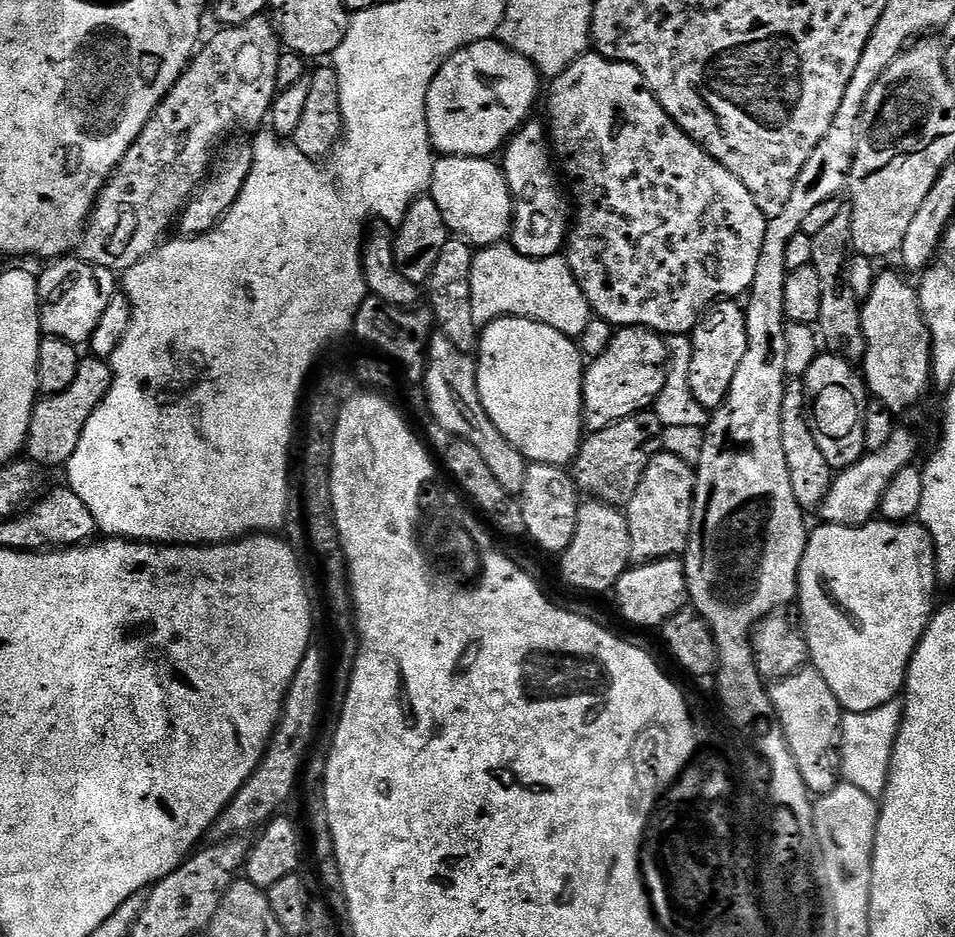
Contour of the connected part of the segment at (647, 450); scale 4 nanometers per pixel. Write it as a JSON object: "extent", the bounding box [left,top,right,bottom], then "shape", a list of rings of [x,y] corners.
{"extent":[574,411,664,509],"shape":[[[655,411],[640,412],[625,420],[619,420],[606,430],[598,430],[583,437],[580,453],[574,461],[574,481],[577,489],[585,497],[600,500],[612,508],[623,509],[634,498],[634,490],[638,490],[638,482],[642,482],[642,474],[646,474],[646,466],[661,451],[661,436],[664,425]]]}

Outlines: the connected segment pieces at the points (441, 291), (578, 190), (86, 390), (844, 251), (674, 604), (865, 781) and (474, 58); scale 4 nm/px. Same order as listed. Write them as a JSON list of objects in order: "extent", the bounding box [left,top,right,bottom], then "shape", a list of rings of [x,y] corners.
[{"extent":[426,238,478,353],"shape":[[[450,238],[446,246],[442,246],[442,254],[438,254],[438,262],[434,262],[434,270],[426,281],[426,304],[428,300],[427,307],[435,327],[450,338],[458,350],[466,353],[471,353],[478,344],[478,325],[472,309],[473,255],[472,245],[459,238]]]},{"extent":[546,54,769,338],"shape":[[[585,54],[566,66],[566,70],[554,77],[551,84],[552,89],[548,92],[546,135],[555,163],[566,181],[570,204],[574,209],[566,237],[566,259],[582,294],[588,300],[588,307],[597,317],[616,328],[650,328],[668,338],[688,336],[700,323],[700,317],[713,304],[725,298],[743,297],[752,287],[754,270],[758,267],[758,254],[762,254],[762,242],[766,239],[769,217],[764,216],[762,210],[758,210],[758,202],[754,202],[750,190],[746,190],[746,186],[742,186],[742,182],[738,182],[738,178],[734,178],[734,174],[730,174],[730,170],[726,170],[726,166],[716,161],[705,148],[694,143],[672,121],[670,114],[662,110],[654,94],[645,86],[642,74],[634,66],[620,60],[607,60],[599,54]]]},{"extent":[26,358,112,469],"shape":[[[84,358],[78,366],[78,374],[62,394],[44,396],[37,399],[32,407],[30,430],[26,445],[27,459],[41,469],[63,469],[68,459],[78,450],[78,438],[82,438],[82,430],[94,414],[94,410],[104,401],[112,385],[112,365],[104,358]]]},{"extent":[811,210,866,362],"shape":[[[841,210],[818,230],[818,234],[812,237],[814,254],[811,266],[818,270],[818,278],[822,281],[822,302],[818,305],[818,318],[814,325],[819,339],[829,353],[843,360],[853,362],[863,361],[866,354],[866,336],[862,334],[862,318],[860,310],[861,301],[856,299],[854,290],[848,285],[848,273],[846,271],[852,247],[852,213]]]},{"extent":[614,558,689,629],"shape":[[[676,558],[637,563],[629,567],[622,574],[622,578],[618,578],[614,589],[615,596],[621,614],[630,623],[637,624],[640,628],[659,629],[671,616],[685,611],[689,603],[684,565]]]},{"extent":[840,699,904,797],"shape":[[[899,699],[869,712],[844,712],[840,722],[840,771],[847,783],[858,786],[862,794],[883,797],[888,785],[894,742],[904,720],[904,705]]]},{"extent":[426,38,542,158],"shape":[[[493,38],[491,40],[479,40],[470,46],[466,46],[462,50],[458,50],[453,56],[445,60],[441,68],[437,68],[436,77],[430,82],[430,90],[426,98],[426,118],[428,119],[428,133],[432,139],[433,149],[440,156],[482,156],[485,158],[492,158],[503,149],[504,145],[529,123],[532,112],[532,107],[536,104],[536,95],[540,92],[540,83],[542,77],[527,58],[521,52],[516,51],[514,48],[507,48],[505,44],[501,44],[499,39]]]}]

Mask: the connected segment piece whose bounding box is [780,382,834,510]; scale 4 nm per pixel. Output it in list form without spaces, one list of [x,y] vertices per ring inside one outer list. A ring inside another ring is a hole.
[[[788,382],[784,385],[784,401],[780,411],[780,425],[782,426],[782,442],[786,454],[786,465],[789,471],[790,483],[794,488],[794,496],[798,506],[804,510],[819,509],[826,498],[834,479],[834,469],[830,462],[818,450],[818,442],[814,442],[809,413],[806,411],[806,396],[804,385],[800,382]]]

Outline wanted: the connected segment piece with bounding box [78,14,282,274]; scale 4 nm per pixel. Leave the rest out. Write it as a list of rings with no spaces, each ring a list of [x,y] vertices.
[[[261,14],[250,18],[250,22],[224,26],[219,30],[221,32],[214,33],[208,41],[203,41],[202,47],[193,55],[184,73],[176,79],[176,85],[154,110],[150,122],[146,122],[142,134],[138,134],[134,146],[130,146],[130,150],[100,191],[99,199],[89,213],[78,241],[79,259],[85,260],[87,264],[123,274],[152,255],[165,243],[169,235],[167,232],[174,228],[174,221],[188,205],[189,198],[207,180],[214,163],[214,153],[221,143],[220,135],[231,128],[256,130],[263,125],[260,124],[263,120],[265,123],[269,119],[272,102],[278,91],[276,78],[282,51],[280,37],[272,27],[271,19]]]

